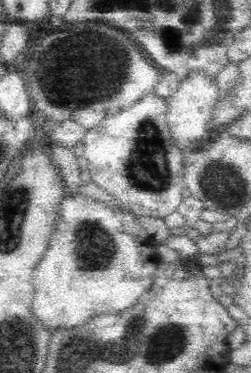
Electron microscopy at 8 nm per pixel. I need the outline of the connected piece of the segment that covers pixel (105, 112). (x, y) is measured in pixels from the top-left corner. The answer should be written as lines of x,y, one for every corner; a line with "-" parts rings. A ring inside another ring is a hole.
81,23
81,31
75,27
73,31
45,35
35,45
23,74
34,113
51,119
56,125
73,119
85,131
96,128
105,118
114,117
133,105
143,93
151,93
160,79
158,68
136,43
131,43
131,39
117,28
99,23

